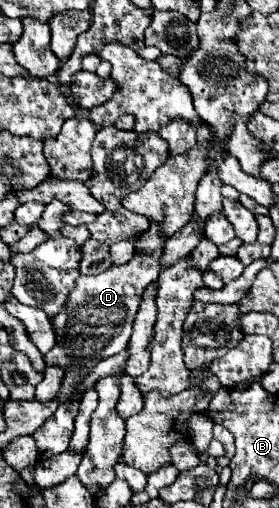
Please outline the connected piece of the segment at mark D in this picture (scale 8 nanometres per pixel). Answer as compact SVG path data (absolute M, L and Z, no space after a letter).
M150 226L136 240L136 254L130 262L122 266L110 266L98 276L78 276L74 288L70 290L62 312L52 316L52 326L56 330L56 346L44 354L46 366L60 366L64 370L64 380L58 392L58 408L56 412L32 434L38 444L40 460L48 460L64 450L68 450L74 430L74 420L78 414L82 382L94 370L96 362L110 358L128 348L128 340L132 334L132 324L148 282L156 280L156 270L160 268L160 254L164 250L164 242L160 242L160 234L156 226Z

